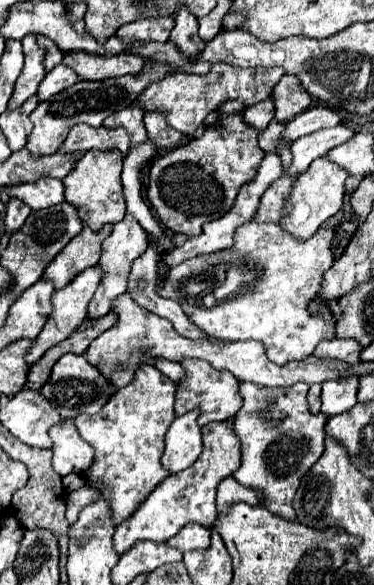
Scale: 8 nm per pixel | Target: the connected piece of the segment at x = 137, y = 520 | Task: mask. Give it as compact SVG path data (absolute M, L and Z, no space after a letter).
M212 421L202 427L202 441L204 451L196 463L180 473L172 473L136 507L136 511L126 521L118 525L114 547L120 555L142 539L168 541L186 523L194 521L210 527L216 521L216 487L226 475L240 467L240 439L234 433L232 421Z

